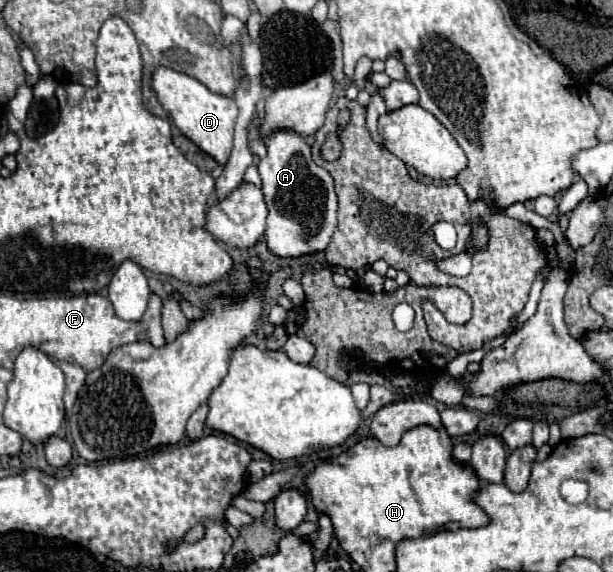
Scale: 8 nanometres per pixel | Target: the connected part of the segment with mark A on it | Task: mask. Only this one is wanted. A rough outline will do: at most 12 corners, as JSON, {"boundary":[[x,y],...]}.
{"boundary":[[274,130],[258,172],[276,256],[328,246],[332,178],[294,130]]}

